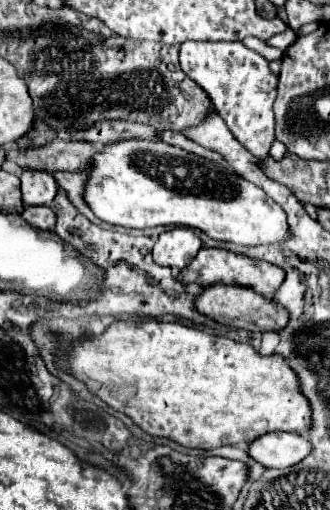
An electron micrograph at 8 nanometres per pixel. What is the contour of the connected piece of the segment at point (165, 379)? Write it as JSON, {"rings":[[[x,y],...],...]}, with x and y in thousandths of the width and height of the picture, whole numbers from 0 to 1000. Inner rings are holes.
{"rings":[[[345,629],[309,657],[224,669],[206,727],[255,747],[315,790],[406,822],[448,853],[515,857],[582,880],[655,880],[673,873],[758,869],[818,845],[927,853],[945,829],[939,786],[915,775],[903,735],[855,696],[788,696],[758,673],[630,657],[539,633]]]}

